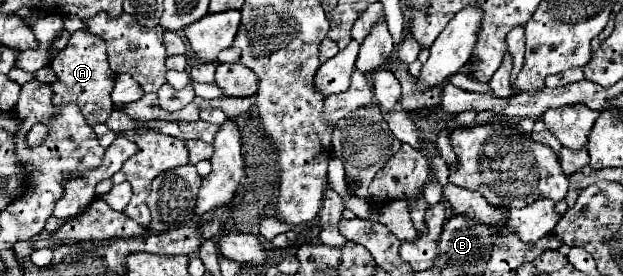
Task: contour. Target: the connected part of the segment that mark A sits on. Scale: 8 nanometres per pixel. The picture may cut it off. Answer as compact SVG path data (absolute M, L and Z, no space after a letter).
M80 30L74 32L68 40L68 46L52 58L50 66L54 68L58 82L52 84L54 88L54 106L62 108L66 104L78 104L88 126L96 126L108 120L108 116L114 110L114 104L110 100L110 92L114 86L114 78L116 74L110 70L108 66L108 56L106 56L106 44L102 42L102 38Z

